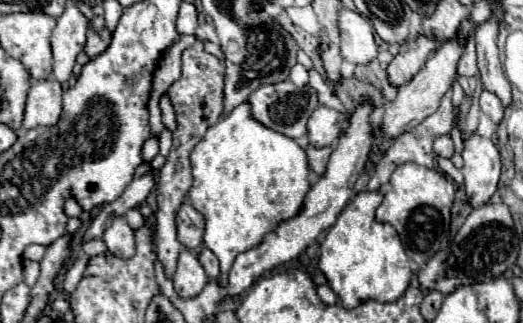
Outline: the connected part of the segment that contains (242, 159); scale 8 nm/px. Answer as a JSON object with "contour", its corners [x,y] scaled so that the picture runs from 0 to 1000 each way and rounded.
{"contour":[[[455,325],[440,356],[402,393],[390,430],[371,455],[367,480],[367,585],[363,635],[390,672],[390,759],[421,808],[417,882],[432,889],[436,839],[455,783],[467,783],[501,752],[509,721],[524,715],[539,684],[566,672],[581,635],[581,610],[593,585],[585,467],[554,424],[516,406],[501,381],[478,368],[478,325]]]}

